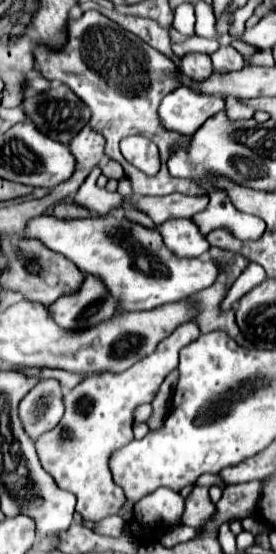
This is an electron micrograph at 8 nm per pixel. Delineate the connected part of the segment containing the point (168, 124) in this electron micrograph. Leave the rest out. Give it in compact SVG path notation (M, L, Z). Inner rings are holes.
M178 87L168 93L158 109L158 117L164 129L172 129L182 135L190 135L214 113L224 109L224 101L220 97L200 95L190 91L188 87Z

